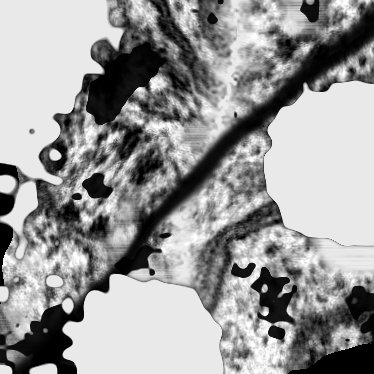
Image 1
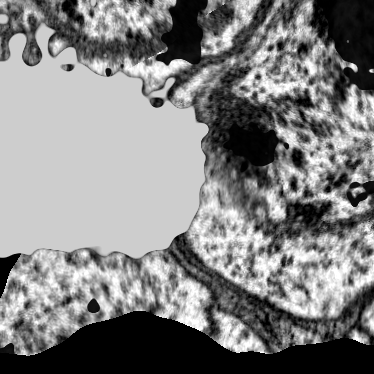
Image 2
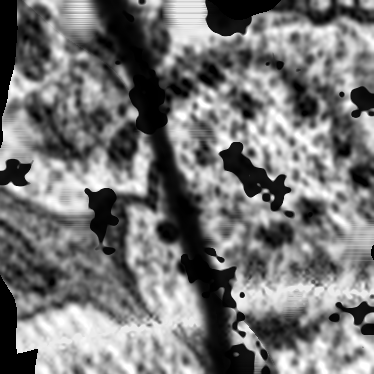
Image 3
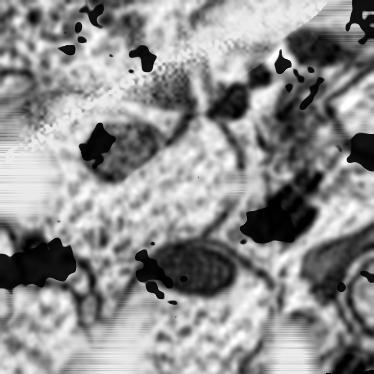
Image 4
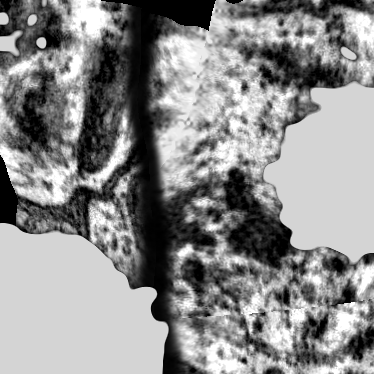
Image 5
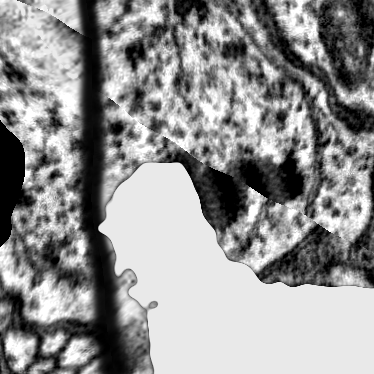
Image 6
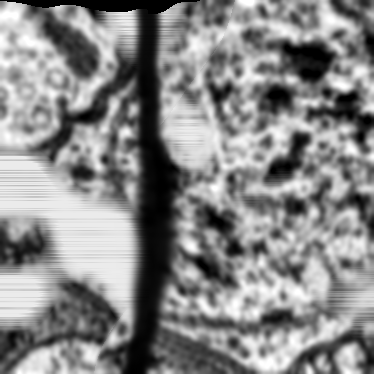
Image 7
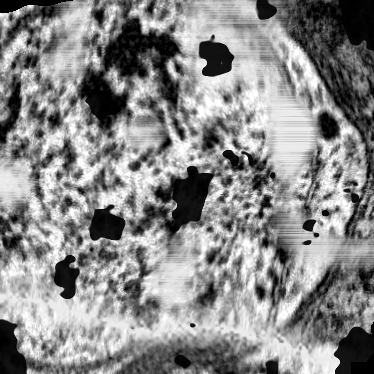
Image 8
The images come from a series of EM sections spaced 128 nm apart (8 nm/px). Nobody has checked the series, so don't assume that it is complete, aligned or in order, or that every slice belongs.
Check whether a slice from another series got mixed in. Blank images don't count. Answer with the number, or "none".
4

